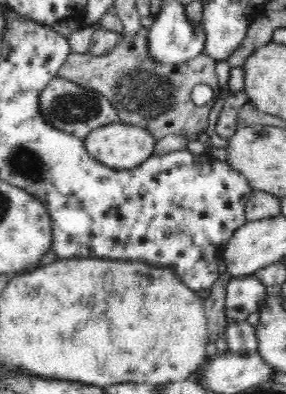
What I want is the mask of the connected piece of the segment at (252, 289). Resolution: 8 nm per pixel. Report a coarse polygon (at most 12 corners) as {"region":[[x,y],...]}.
{"region":[[255,275],[233,277],[225,317],[243,322],[266,297]]}

